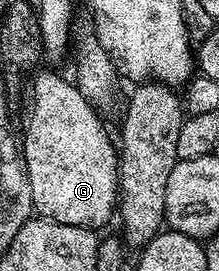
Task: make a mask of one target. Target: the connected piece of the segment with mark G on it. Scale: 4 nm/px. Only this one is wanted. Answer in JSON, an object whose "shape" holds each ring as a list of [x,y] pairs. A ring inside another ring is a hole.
{"shape":[[[39,73],[35,77],[35,102],[31,105],[31,118],[27,130],[21,133],[23,165],[27,169],[31,208],[48,221],[65,223],[73,227],[99,231],[110,217],[117,213],[119,200],[119,155],[116,142],[107,134],[96,106],[81,95],[78,85],[58,77],[55,73]]]}

